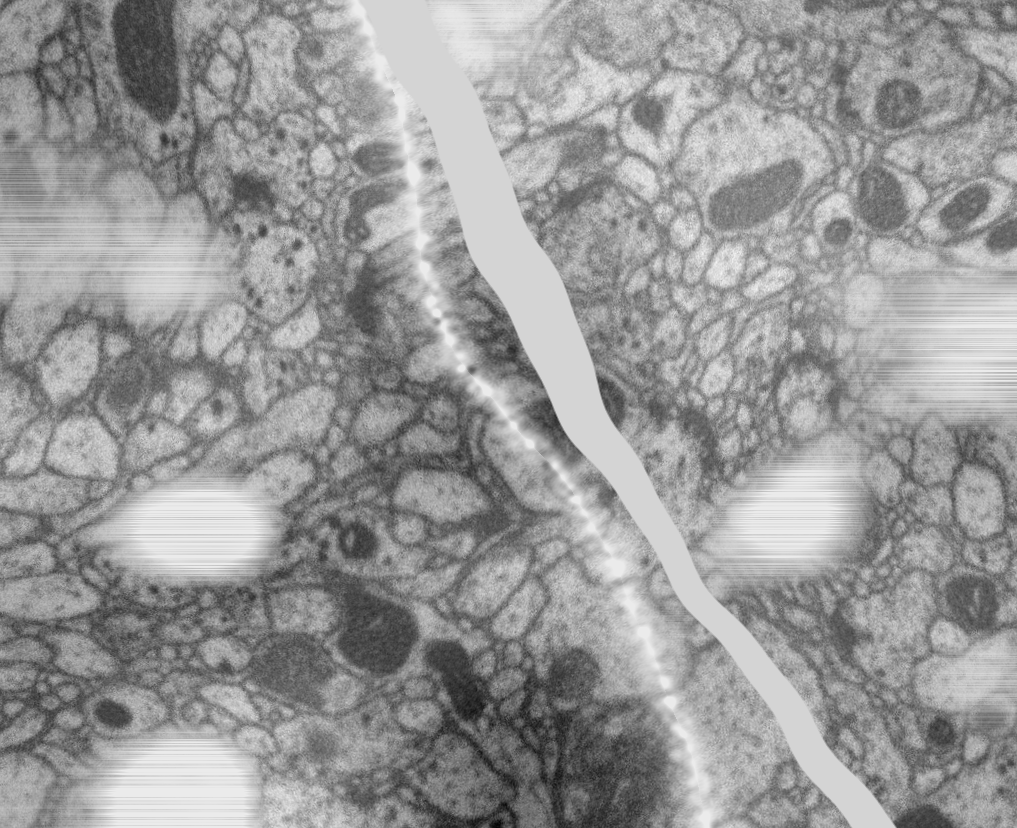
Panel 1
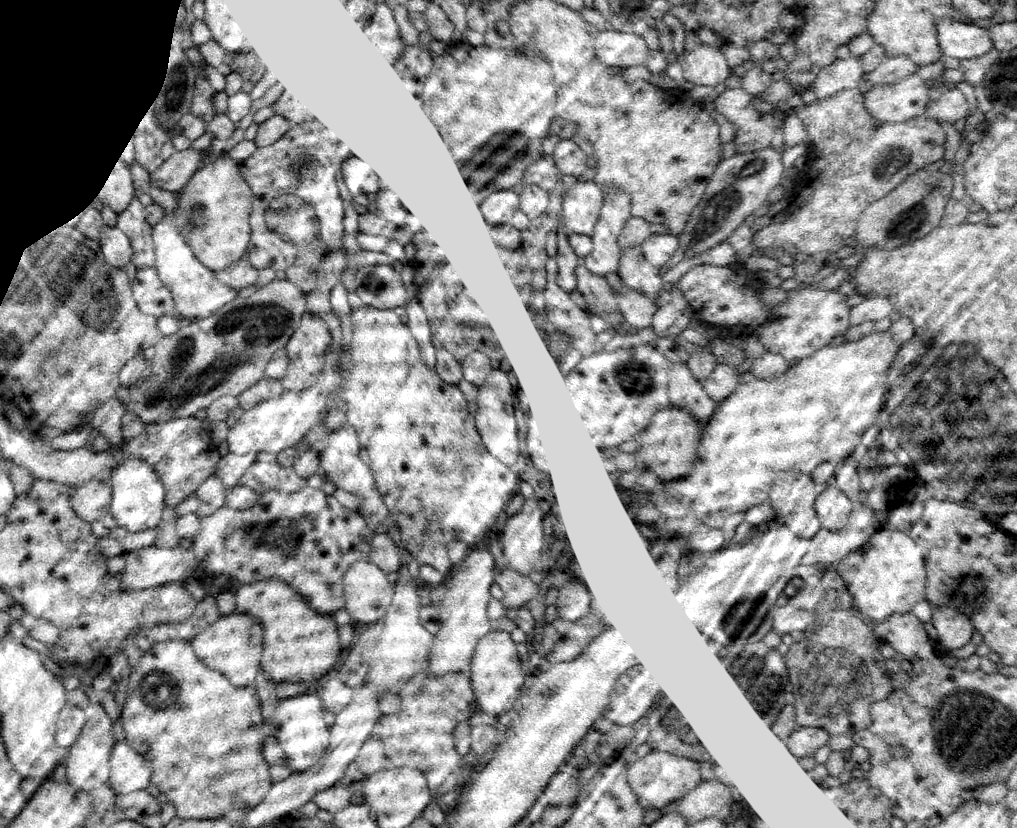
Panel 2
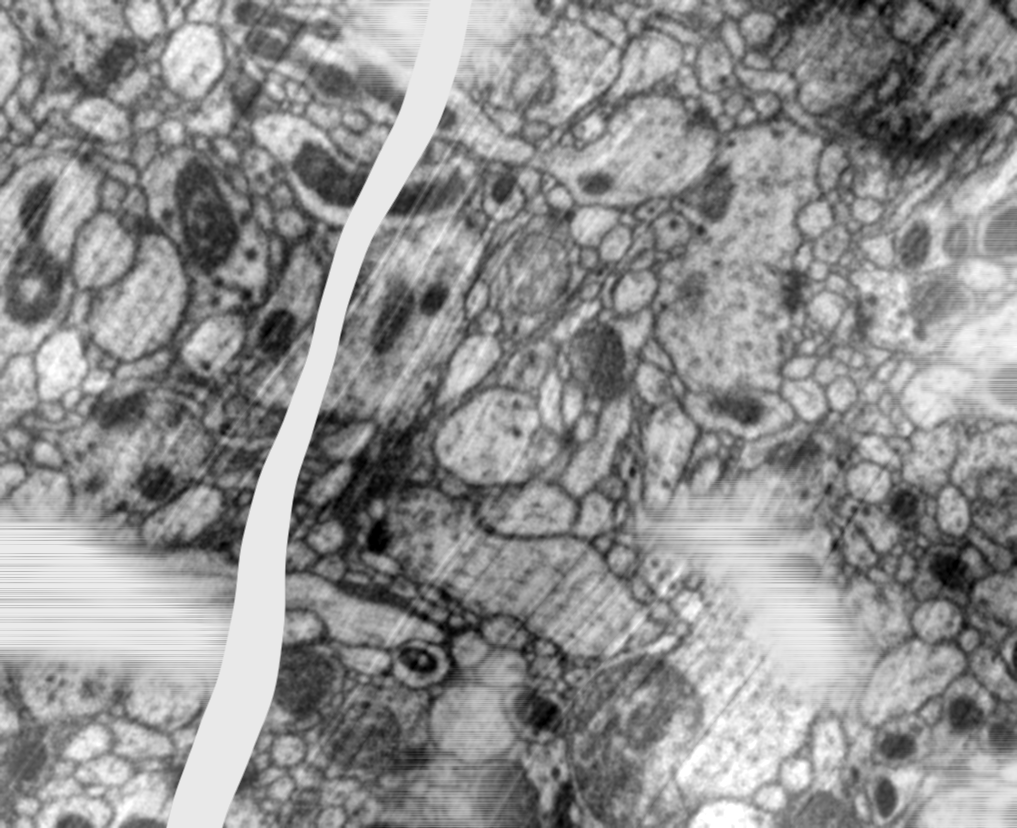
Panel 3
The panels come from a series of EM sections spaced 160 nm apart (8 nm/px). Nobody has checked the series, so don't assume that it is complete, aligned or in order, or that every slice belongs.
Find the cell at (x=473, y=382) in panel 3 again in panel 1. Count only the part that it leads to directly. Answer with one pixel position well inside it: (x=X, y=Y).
(x=435, y=361)

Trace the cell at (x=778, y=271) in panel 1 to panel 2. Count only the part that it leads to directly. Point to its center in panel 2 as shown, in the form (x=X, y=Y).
(x=604, y=259)

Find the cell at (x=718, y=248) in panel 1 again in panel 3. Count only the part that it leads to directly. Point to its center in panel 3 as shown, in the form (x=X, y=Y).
(x=632, y=292)

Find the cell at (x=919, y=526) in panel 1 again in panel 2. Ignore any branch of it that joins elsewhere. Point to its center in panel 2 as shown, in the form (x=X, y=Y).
(x=951, y=106)

